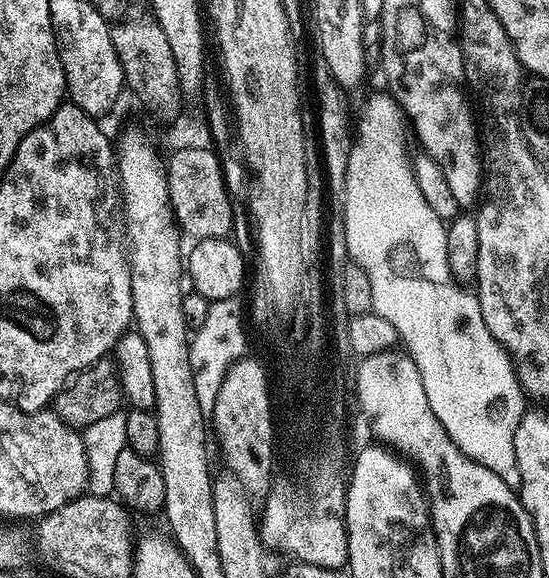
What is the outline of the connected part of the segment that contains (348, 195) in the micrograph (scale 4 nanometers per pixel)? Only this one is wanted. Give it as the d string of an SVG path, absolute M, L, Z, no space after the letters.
M377 93L377 103L373 103L373 107L363 107L360 112L361 124L358 125L357 123L355 127L355 138L352 140L350 157L347 162L343 200L348 258L366 271L367 278L371 281L371 301L373 302L371 311L395 327L400 346L413 358L415 365L418 366L419 375L423 377L423 388L424 392L427 393L427 402L431 405L431 413L435 413L435 417L439 421L439 425L443 425L447 437L451 437L454 445L469 459L474 459L479 465L491 469L491 473L495 473L495 477L502 479L509 487L517 489L521 486L521 478L519 477L519 465L515 461L515 441L513 438L515 437L515 429L519 429L519 421L525 416L527 410L527 404L525 404L527 395L521 382L517 379L517 369L513 365L513 356L491 333L491 329L487 329L487 321L483 319L483 309L479 305L476 294L470 288L469 291L465 288L468 286L458 276L454 275L451 265L447 261L446 224L432 211L431 205L427 205L427 201L423 201L423 193L419 193L419 185L415 185L410 154L401 155L401 152L407 149L407 142L405 142L404 137L407 127L405 123L397 123L397 115L402 112L402 109L400 107L393 111L393 106L396 104L396 99L391 103L385 103L385 93Z

